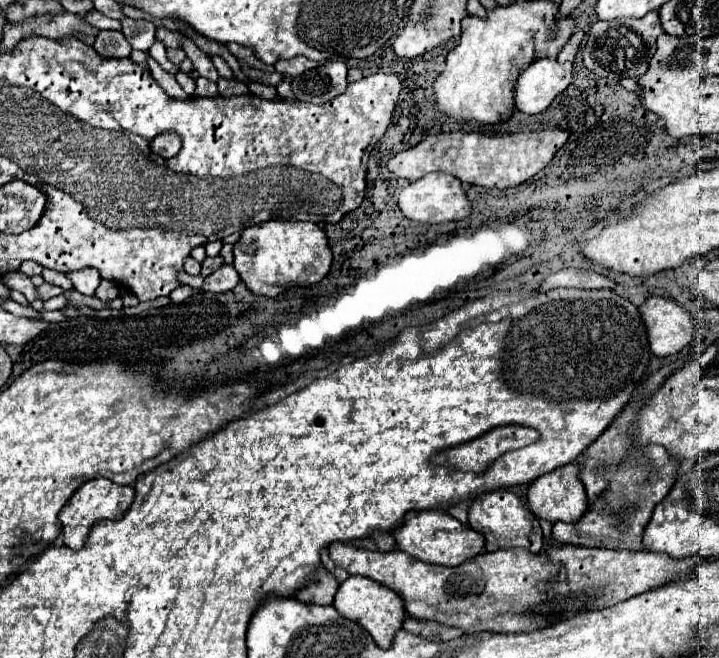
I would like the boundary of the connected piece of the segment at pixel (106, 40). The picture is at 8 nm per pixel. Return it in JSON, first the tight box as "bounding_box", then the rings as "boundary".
{"bounding_box":[94,31,132,59],"boundary":[[[102,31],[94,43],[94,49],[104,59],[126,59],[130,57],[132,51],[132,47],[128,45],[120,31]]]}

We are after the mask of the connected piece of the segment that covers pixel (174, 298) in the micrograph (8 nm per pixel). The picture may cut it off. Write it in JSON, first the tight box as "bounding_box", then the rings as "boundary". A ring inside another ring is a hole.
{"bounding_box":[170,285,197,303],"boundary":[[[181,285],[170,295],[170,299],[174,303],[182,303],[188,297],[191,297],[197,293],[197,289],[194,289],[188,285]]]}

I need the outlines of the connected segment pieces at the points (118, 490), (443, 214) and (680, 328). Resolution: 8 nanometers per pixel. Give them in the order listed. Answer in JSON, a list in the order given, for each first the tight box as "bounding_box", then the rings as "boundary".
[{"bounding_box":[58,477,134,549],"boundary":[[[104,477],[90,479],[70,497],[70,501],[62,507],[62,511],[58,515],[58,519],[62,523],[62,533],[64,533],[64,545],[68,545],[70,549],[80,549],[86,541],[86,535],[88,535],[90,527],[98,519],[116,519],[118,515],[128,511],[132,501],[134,501],[134,487],[116,485],[116,483],[112,483]]]},{"bounding_box":[398,173,470,223],"boundary":[[[428,173],[422,179],[404,187],[398,197],[398,207],[404,213],[404,217],[420,221],[420,223],[458,221],[470,215],[470,203],[462,191],[462,183],[454,175],[448,175],[448,173]]]},{"bounding_box":[640,297,696,357],"boundary":[[[648,297],[640,305],[640,315],[650,337],[650,351],[656,357],[676,355],[694,343],[696,325],[690,313],[678,303],[662,297]]]}]

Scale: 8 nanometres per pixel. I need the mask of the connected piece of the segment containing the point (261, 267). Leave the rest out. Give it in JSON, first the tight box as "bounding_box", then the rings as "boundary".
{"bounding_box":[234,221,332,297],"boundary":[[[268,221],[244,229],[240,241],[234,245],[234,269],[246,287],[256,295],[276,297],[286,285],[312,285],[330,271],[332,253],[326,233],[308,221]]]}

